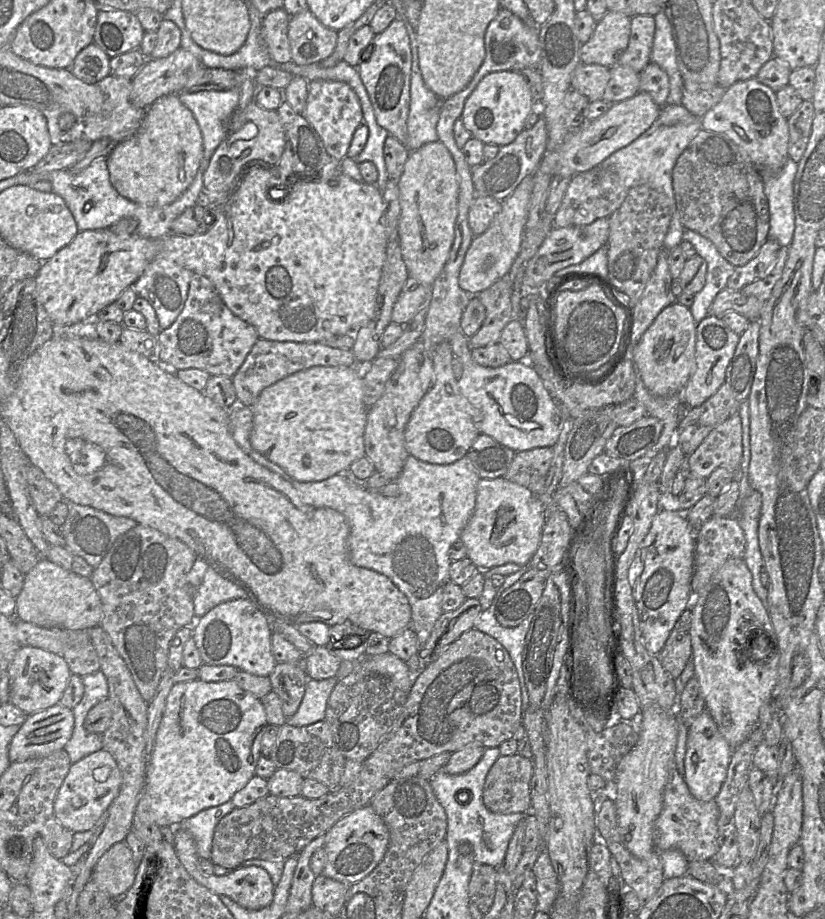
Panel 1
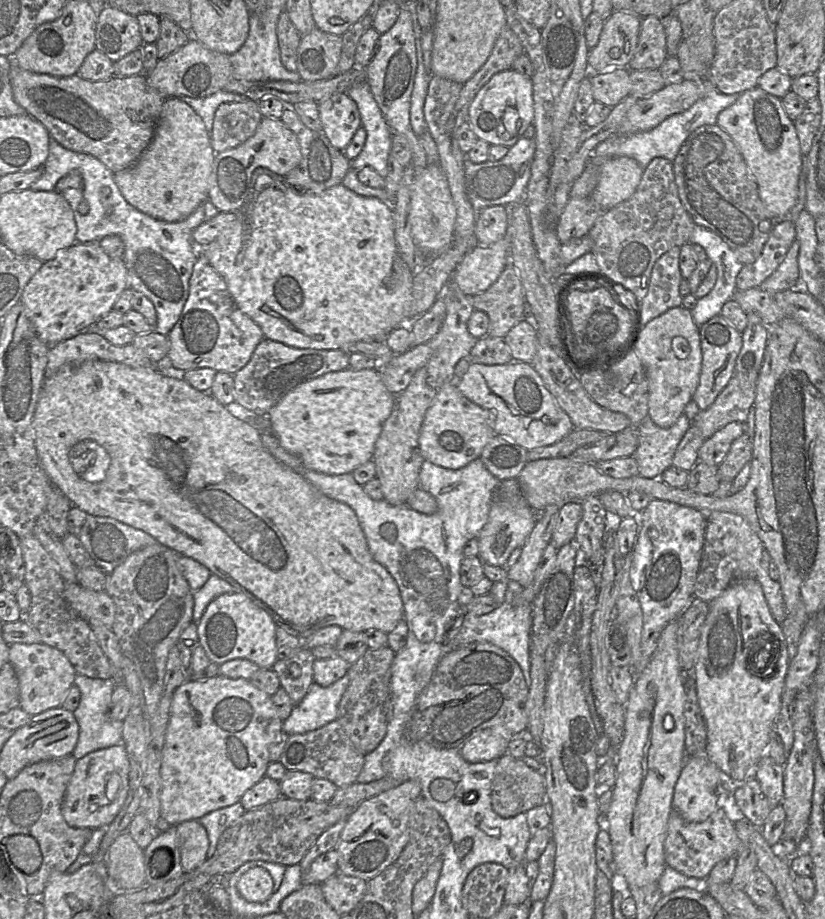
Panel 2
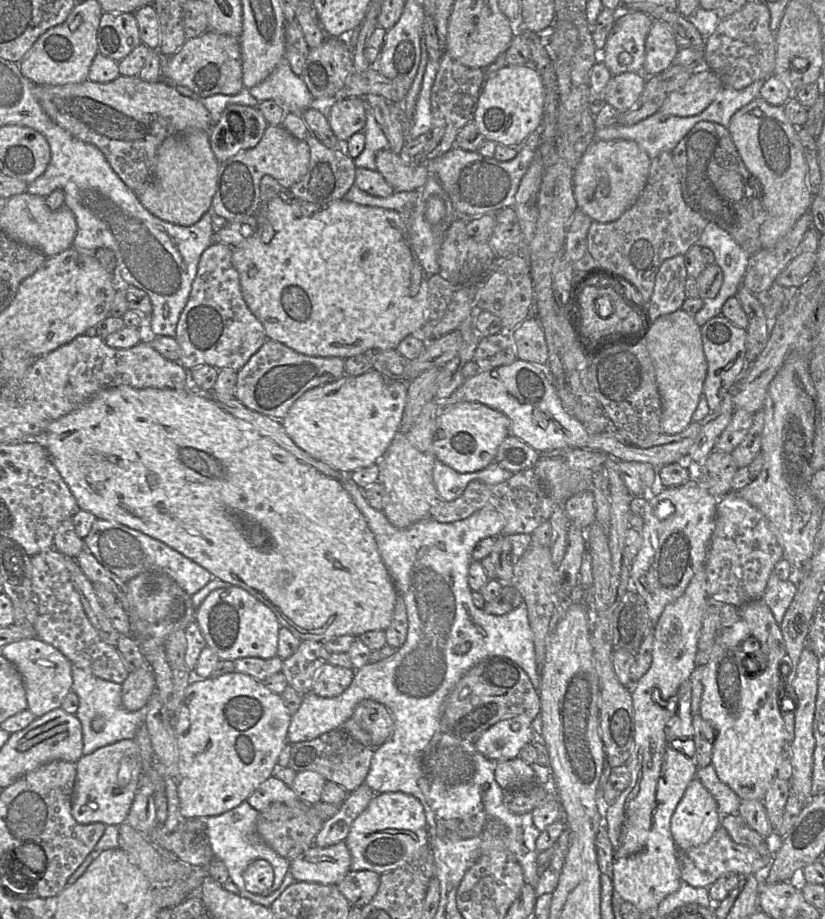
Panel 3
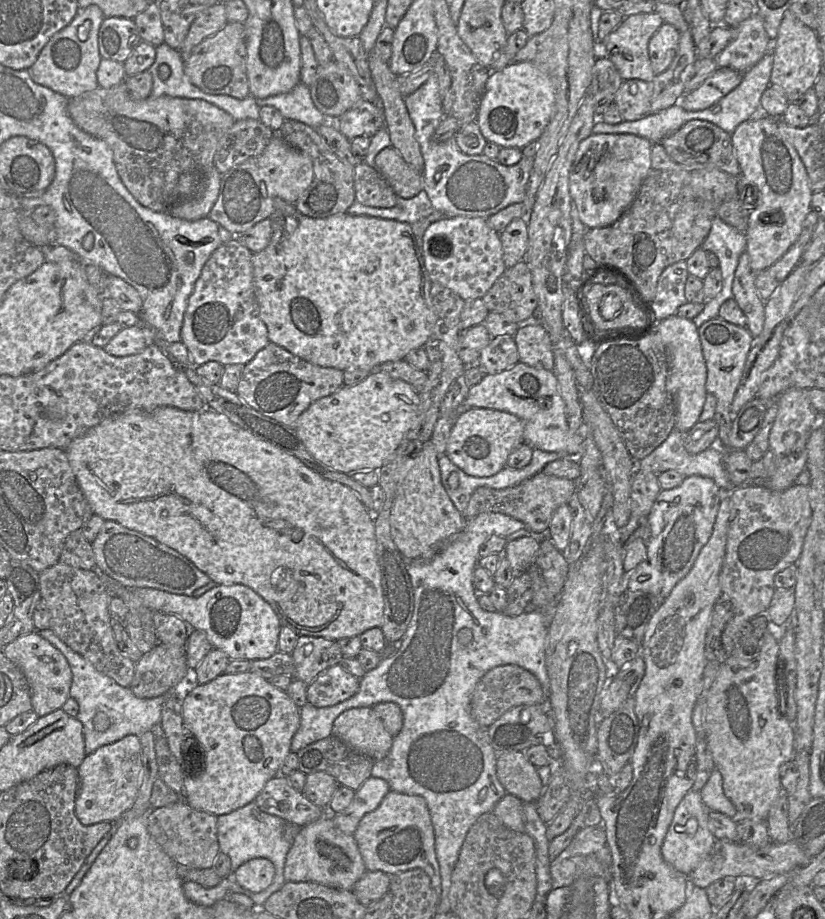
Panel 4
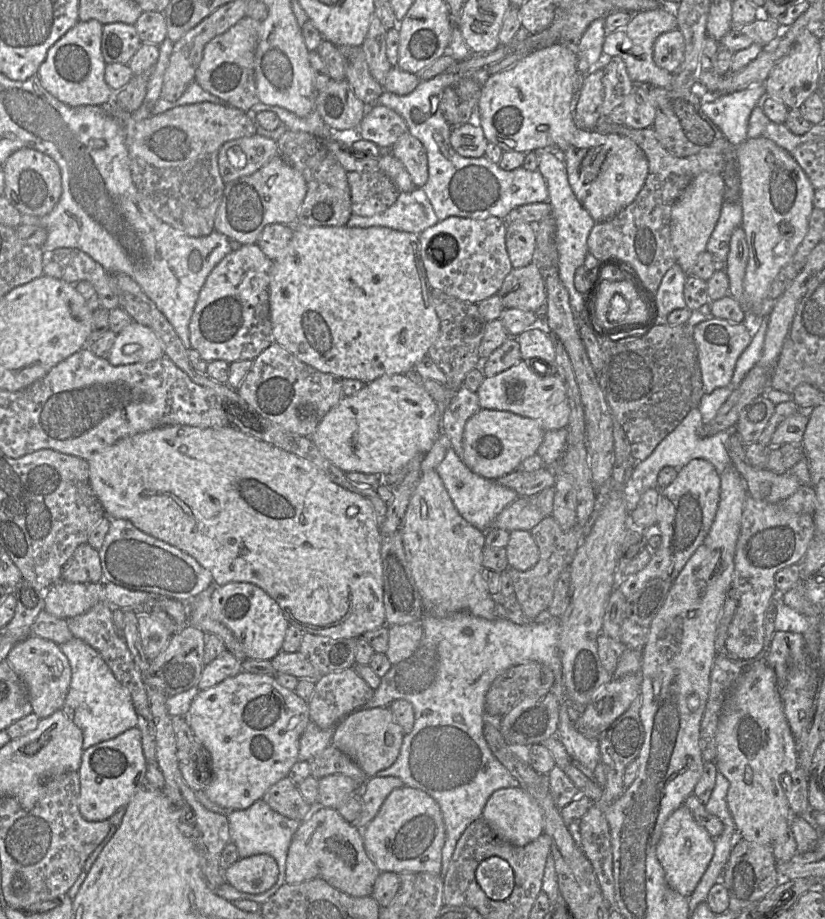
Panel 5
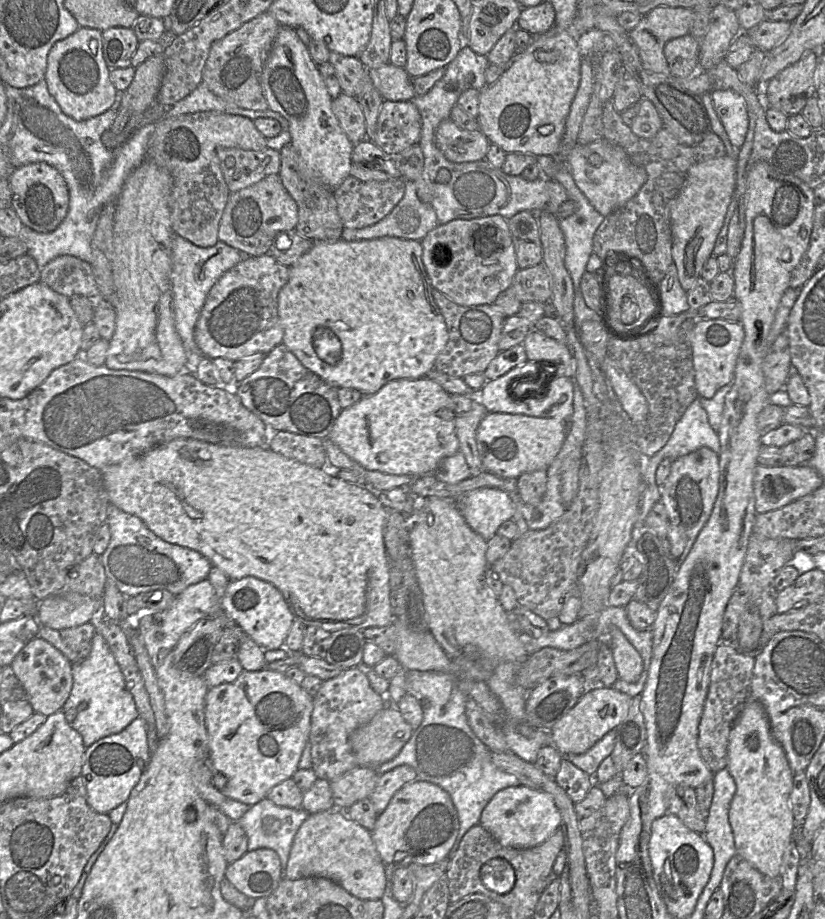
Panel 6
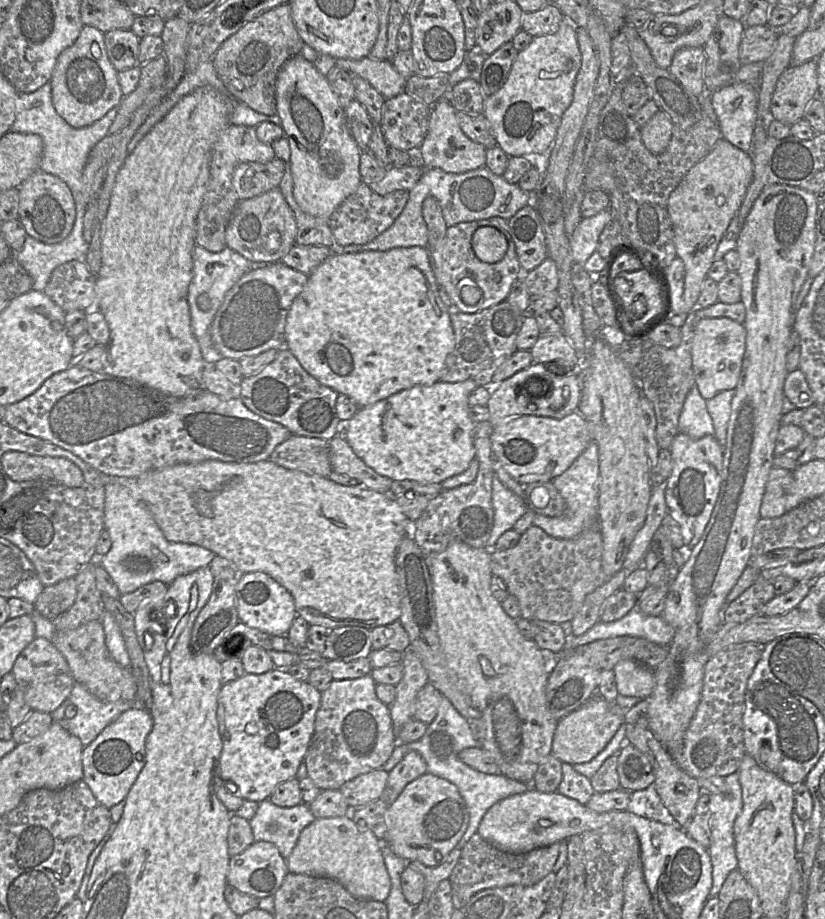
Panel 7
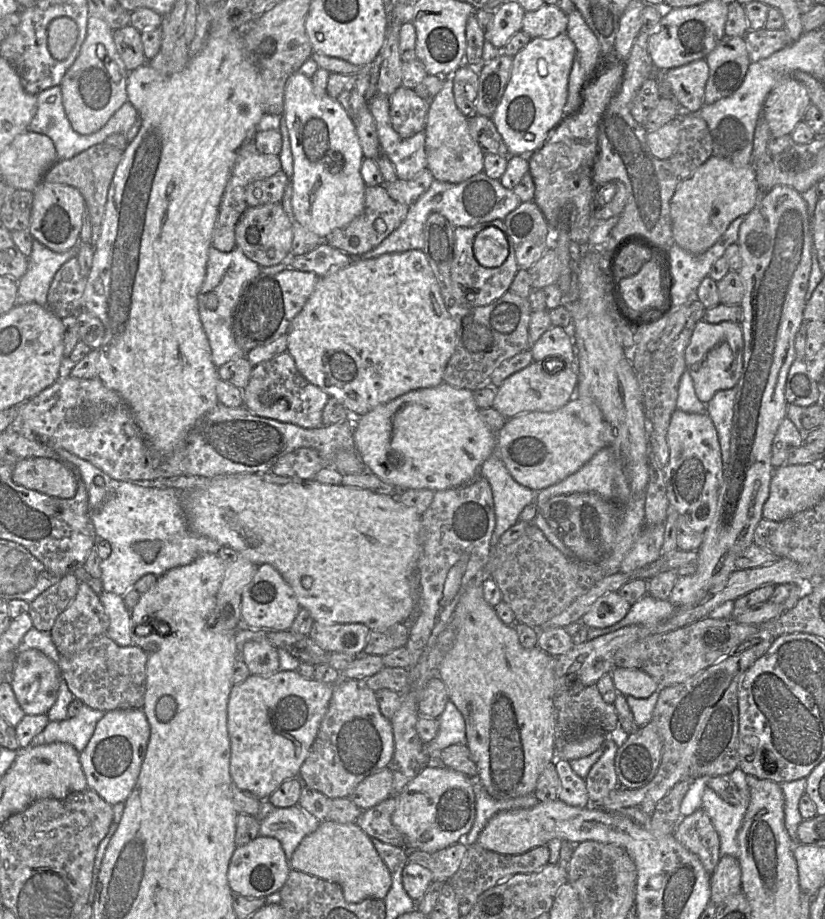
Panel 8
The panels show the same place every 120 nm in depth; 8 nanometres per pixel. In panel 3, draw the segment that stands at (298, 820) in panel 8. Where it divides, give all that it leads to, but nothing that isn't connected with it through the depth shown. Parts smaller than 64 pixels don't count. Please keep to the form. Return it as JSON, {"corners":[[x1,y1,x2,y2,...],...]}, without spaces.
{"corners":[[244,801,223,814,205,818,204,822,214,859,221,860,225,864,229,873,229,879,237,886,238,890,239,887,240,889,245,889,242,875,250,863,255,860,266,860,271,864,274,872,273,884,261,894,262,896,267,896,280,887,289,871,290,861,279,856,259,837,256,831,258,816,259,812,251,807,247,801]]}

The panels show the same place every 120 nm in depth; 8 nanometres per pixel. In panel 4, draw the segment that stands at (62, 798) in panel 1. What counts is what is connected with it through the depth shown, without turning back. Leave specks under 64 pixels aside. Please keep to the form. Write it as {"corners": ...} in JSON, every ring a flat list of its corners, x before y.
{"corners":[[128,735,119,741,104,745,85,756,78,772,78,794,75,813,85,826,100,822,113,822,133,807,138,795,142,773,142,748,140,737]]}

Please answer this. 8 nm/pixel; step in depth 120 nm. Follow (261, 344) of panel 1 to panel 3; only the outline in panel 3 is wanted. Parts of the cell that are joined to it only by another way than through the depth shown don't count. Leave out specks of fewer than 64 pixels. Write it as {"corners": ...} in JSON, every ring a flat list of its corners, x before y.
{"corners":[[266,339,261,348,255,352,248,362,237,371,235,397,247,408,282,420,292,404,307,390,334,382,345,375,345,359,340,357,316,357,301,354,285,344]]}

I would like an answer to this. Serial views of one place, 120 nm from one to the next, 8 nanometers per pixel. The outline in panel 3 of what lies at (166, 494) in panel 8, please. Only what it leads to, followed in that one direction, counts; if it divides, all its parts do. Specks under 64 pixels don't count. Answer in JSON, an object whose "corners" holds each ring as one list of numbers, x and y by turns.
{"corners":[[96,518,83,541,85,548,103,567,125,583,141,573,156,571,168,575,192,596,213,579,213,575,205,568,163,542,114,521]]}

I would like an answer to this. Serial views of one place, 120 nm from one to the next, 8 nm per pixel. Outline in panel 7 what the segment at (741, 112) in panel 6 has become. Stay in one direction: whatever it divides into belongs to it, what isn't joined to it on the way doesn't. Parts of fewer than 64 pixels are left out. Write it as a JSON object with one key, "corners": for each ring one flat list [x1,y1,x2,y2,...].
{"corners":[[733,82,711,94,722,138,748,153,757,119,758,86]]}

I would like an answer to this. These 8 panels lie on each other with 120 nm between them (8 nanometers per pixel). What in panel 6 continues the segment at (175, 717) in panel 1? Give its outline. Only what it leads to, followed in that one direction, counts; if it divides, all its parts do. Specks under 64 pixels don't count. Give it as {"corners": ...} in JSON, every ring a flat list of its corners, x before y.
{"corners":[[263,668,259,671,243,670,237,679,231,683,220,684,215,687,209,687,205,699,205,727,209,741,209,759,214,772,220,777,218,784,214,780,216,787,226,798,241,802,249,807,266,798,270,790,281,782,291,779,298,769,298,762,302,752,309,741,310,718,313,710,313,697,305,692,299,684,288,679,284,673,275,672]]}

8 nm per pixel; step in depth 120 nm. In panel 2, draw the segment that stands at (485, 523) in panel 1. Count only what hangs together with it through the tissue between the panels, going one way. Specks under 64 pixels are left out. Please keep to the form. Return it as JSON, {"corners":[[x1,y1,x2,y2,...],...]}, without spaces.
{"corners":[[496,495,490,507,488,521,480,531,477,539,479,543,478,557,483,563,503,567,512,551,523,547,536,524,536,517,522,517,514,512,513,507,506,501,500,501]]}

